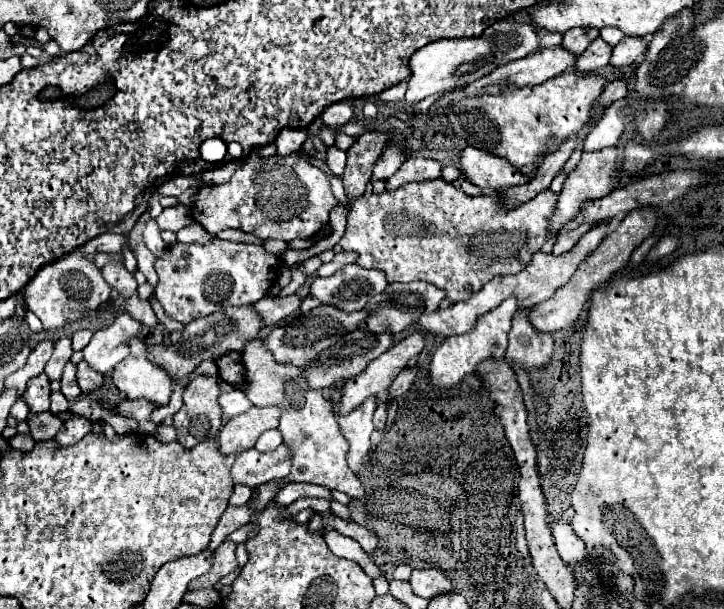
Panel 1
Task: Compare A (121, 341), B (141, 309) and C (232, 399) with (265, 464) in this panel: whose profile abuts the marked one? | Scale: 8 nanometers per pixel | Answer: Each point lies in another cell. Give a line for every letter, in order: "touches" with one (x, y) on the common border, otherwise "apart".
A: apart
B: apart
C: apart

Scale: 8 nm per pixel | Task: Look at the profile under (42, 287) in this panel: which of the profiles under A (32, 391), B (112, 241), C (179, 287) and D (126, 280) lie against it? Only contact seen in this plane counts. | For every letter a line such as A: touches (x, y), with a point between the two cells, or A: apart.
A: apart
B: touches (83, 254)
C: apart
D: touches (105, 279)

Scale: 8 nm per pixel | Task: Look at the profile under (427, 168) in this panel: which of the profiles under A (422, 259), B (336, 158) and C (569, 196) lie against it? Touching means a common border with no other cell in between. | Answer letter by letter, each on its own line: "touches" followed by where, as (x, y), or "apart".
A: touches (412, 181)
B: apart
C: apart

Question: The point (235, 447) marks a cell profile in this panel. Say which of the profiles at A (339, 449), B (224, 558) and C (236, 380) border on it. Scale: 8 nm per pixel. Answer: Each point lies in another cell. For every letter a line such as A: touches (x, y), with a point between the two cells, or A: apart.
A: touches (272, 406)
B: apart
C: apart

